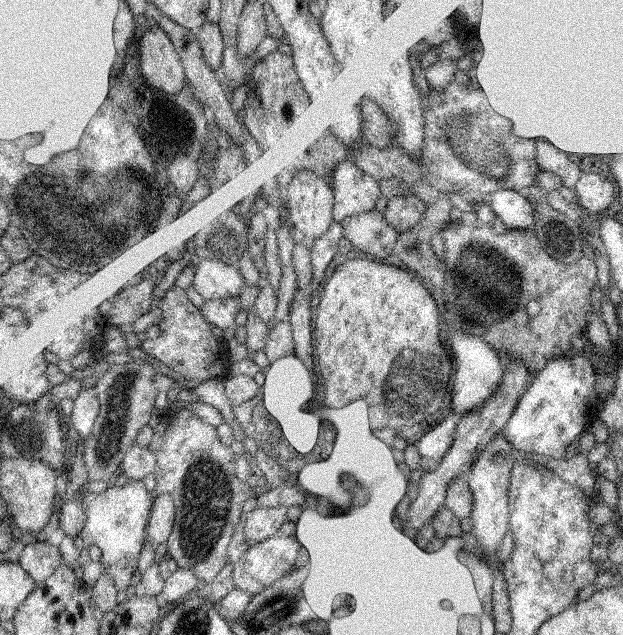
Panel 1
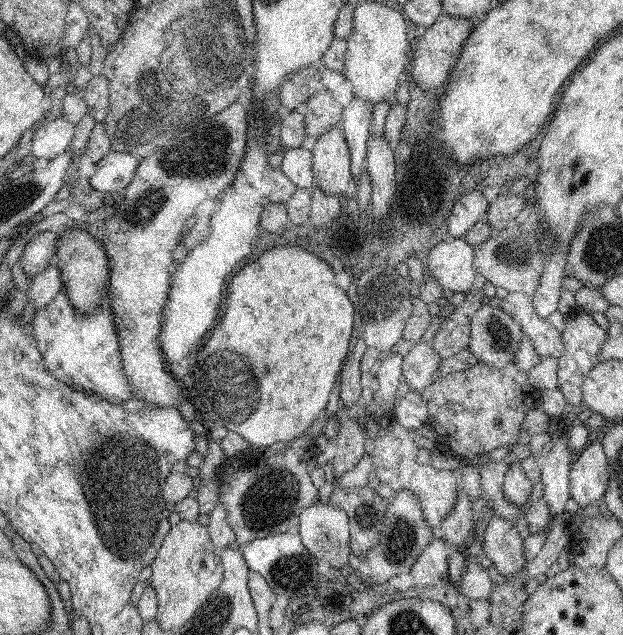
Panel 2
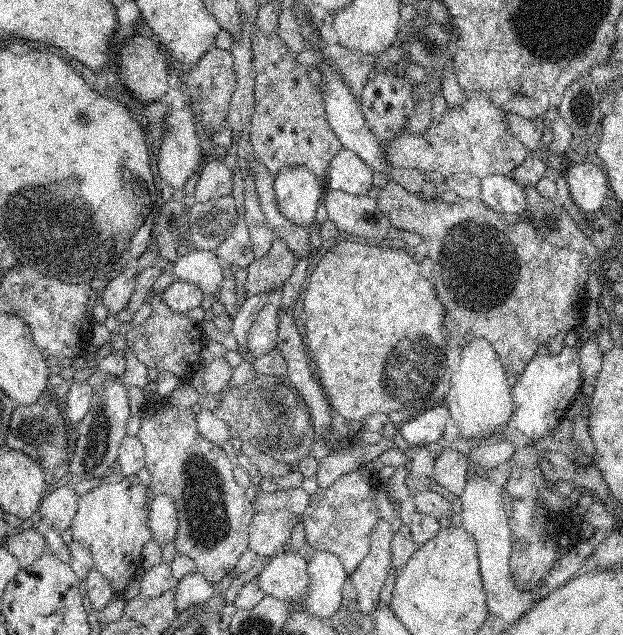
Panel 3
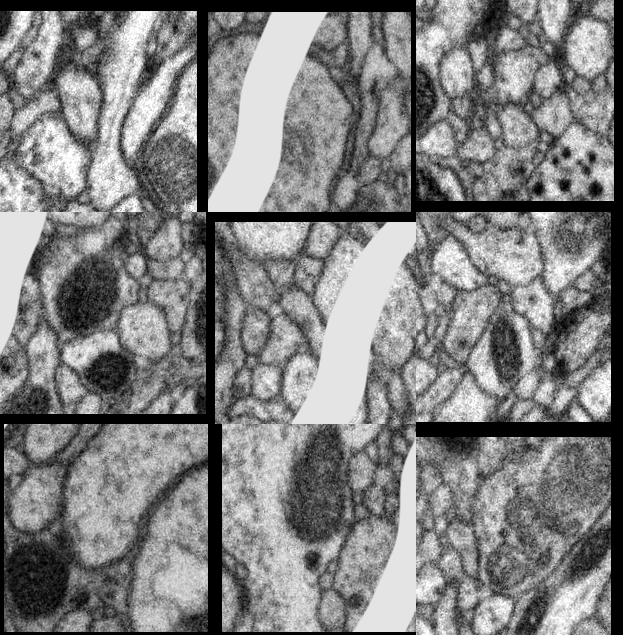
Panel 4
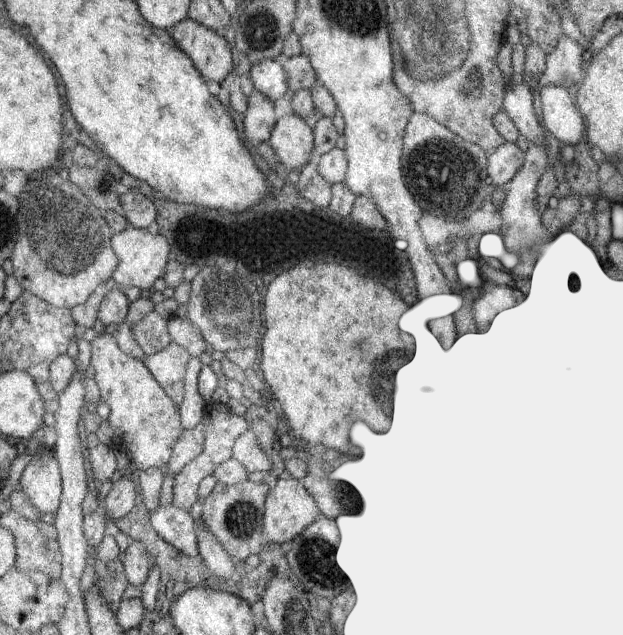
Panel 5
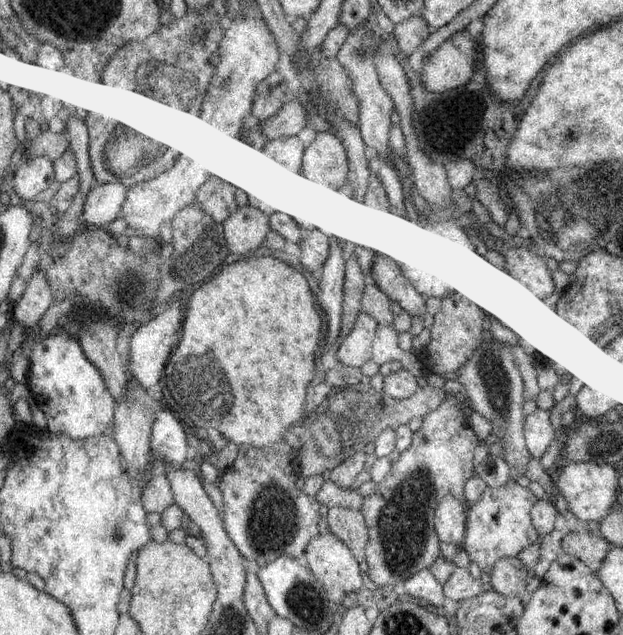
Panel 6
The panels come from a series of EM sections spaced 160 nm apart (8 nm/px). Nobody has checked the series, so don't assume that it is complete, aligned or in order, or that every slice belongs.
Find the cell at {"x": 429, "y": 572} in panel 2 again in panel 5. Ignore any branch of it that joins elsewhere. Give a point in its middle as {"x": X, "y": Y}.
{"x": 176, "y": 526}

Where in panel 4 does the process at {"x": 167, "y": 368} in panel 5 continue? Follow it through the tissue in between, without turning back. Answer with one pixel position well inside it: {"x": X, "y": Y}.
{"x": 420, "y": 374}

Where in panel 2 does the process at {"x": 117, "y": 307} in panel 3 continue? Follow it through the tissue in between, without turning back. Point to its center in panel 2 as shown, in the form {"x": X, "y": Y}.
{"x": 518, "y": 306}

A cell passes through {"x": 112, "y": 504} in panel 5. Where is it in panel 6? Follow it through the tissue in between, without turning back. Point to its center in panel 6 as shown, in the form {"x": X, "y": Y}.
{"x": 508, "y": 577}

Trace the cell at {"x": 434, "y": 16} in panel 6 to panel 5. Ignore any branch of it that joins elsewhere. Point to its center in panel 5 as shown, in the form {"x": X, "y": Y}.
{"x": 163, "y": 1}

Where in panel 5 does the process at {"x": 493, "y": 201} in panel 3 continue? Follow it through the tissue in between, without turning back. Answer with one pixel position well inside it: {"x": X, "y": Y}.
{"x": 507, "y": 161}

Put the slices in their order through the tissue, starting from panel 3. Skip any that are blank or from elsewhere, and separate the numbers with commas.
3, 1, 6, 4, 2, 5

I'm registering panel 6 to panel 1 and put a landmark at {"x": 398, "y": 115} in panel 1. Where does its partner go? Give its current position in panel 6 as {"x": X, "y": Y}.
{"x": 236, "y": 84}

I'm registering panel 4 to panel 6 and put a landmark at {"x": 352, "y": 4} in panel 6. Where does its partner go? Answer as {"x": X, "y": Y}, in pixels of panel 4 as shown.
{"x": 332, "y": 231}

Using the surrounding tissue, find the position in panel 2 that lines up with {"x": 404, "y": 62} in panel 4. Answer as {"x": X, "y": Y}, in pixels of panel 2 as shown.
{"x": 388, "y": 262}

